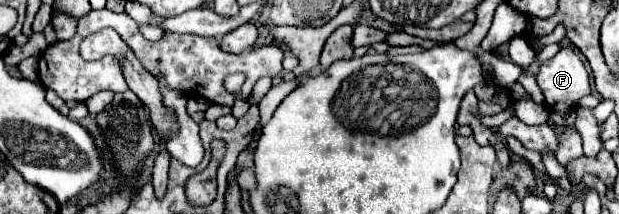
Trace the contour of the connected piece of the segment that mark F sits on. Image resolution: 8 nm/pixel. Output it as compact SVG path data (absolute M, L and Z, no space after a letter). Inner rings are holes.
M562 47L548 63L544 63L536 81L544 93L546 105L554 111L570 109L574 107L574 101L590 95L588 71L570 47Z

